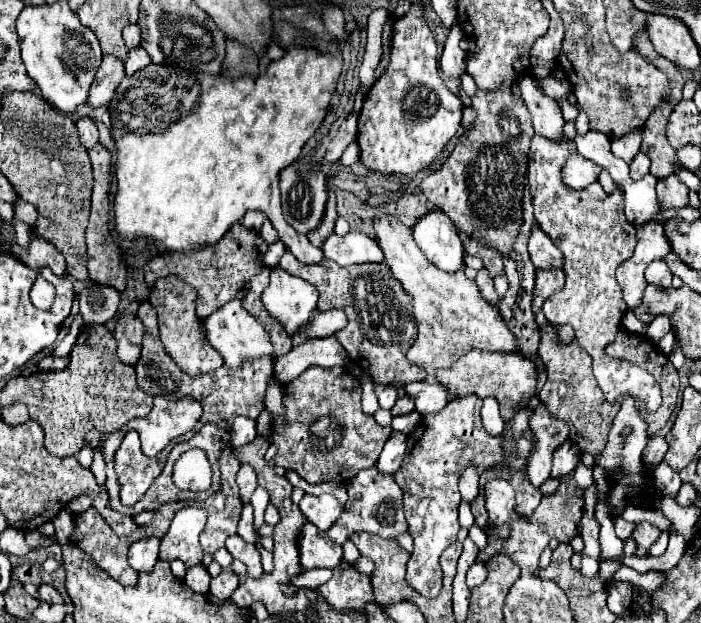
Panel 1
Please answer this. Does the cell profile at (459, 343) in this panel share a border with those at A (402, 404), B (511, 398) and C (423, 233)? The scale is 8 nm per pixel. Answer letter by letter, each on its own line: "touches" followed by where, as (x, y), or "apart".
A: apart
B: touches (473, 350)
C: touches (428, 259)

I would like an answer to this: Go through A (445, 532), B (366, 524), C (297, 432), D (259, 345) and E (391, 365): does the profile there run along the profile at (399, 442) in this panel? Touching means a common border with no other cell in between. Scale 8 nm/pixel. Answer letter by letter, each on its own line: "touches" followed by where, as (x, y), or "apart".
A: touches (403, 456)
B: touches (382, 473)
C: touches (381, 451)
D: apart
E: apart

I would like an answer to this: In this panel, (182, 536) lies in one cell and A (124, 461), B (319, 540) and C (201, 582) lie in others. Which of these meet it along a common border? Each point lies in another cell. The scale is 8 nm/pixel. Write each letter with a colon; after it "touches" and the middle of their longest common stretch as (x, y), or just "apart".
A: apart
B: apart
C: touches (194, 565)

